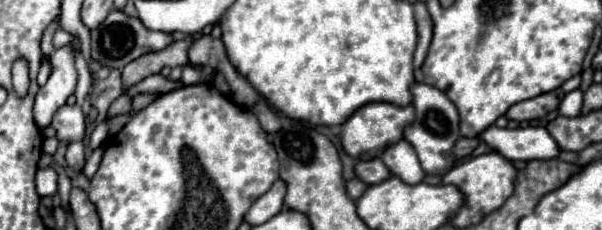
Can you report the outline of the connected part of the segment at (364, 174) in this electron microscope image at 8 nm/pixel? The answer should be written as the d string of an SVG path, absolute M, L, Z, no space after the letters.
M371 159L371 161L359 161L355 167L355 173L361 181L365 181L367 185L373 183L381 183L385 179L391 177L389 169L385 167L385 163L381 159Z

